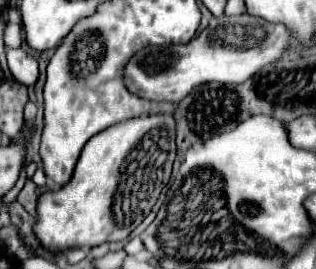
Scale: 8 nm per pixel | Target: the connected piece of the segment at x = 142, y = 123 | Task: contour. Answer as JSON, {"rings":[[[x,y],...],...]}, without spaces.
{"rings":[[[171,113],[141,115],[103,129],[85,147],[75,167],[73,179],[59,191],[47,191],[37,203],[35,235],[43,249],[63,251],[67,247],[95,247],[105,241],[121,241],[145,219],[161,189],[169,183],[175,161],[175,117]]]}

